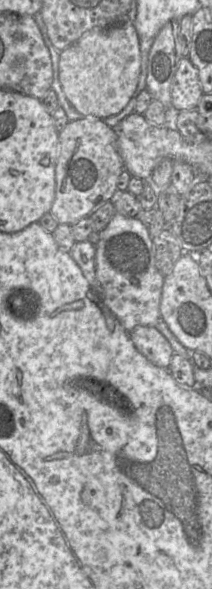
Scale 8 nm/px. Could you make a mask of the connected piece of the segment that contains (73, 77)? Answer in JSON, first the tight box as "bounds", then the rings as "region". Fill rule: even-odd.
{"bounds":[59,23,140,120],"region":[[[133,23],[94,28],[60,52],[59,80],[69,103],[90,120],[121,112],[134,94],[140,76],[140,44]]]}

